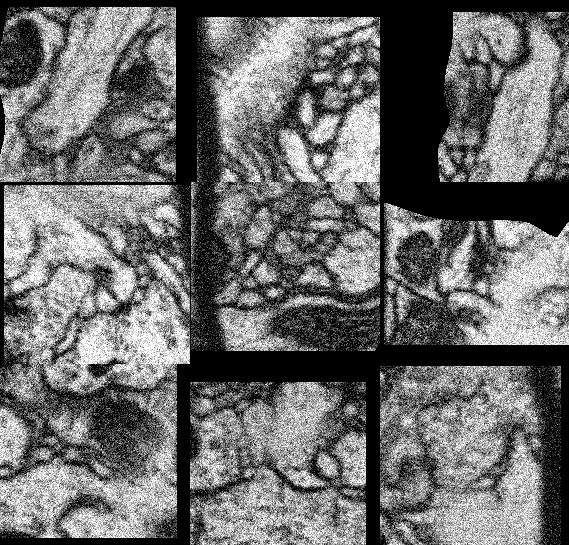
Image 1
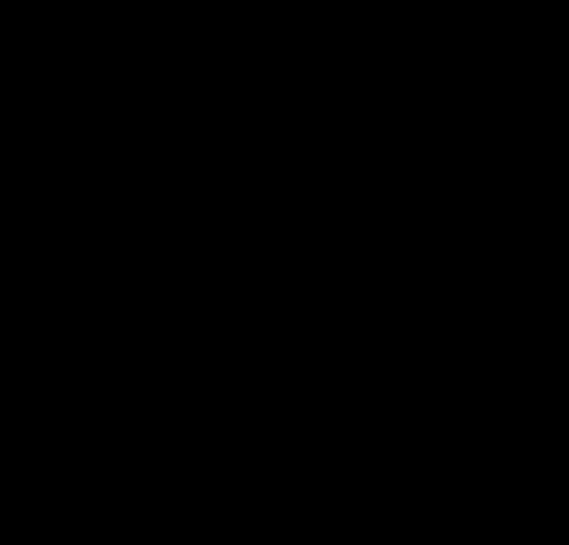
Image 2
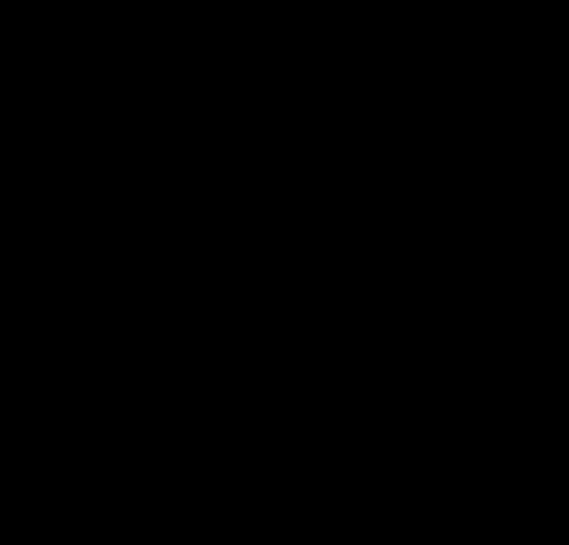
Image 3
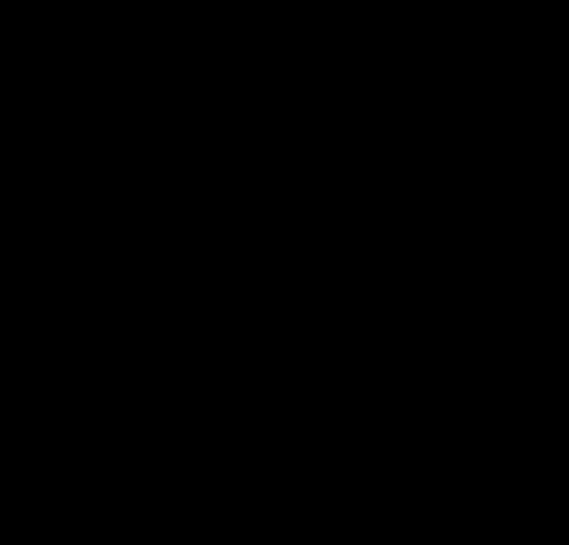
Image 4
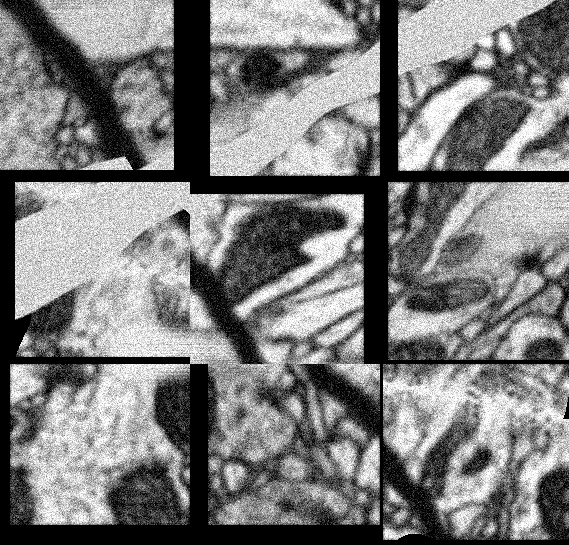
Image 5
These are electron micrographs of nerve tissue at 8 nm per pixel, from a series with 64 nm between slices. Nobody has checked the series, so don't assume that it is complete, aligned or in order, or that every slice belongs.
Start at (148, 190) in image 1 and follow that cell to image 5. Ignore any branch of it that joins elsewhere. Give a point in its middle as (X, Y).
(306, 317)

